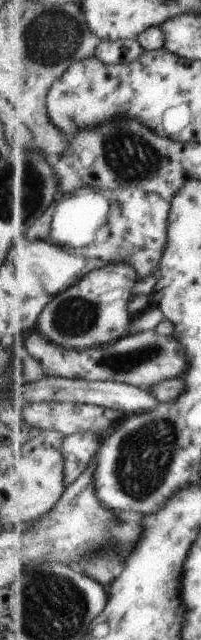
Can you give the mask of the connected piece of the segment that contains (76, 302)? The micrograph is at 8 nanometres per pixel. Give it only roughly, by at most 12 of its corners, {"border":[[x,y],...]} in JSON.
{"border":[[138,269],[93,270],[45,308],[38,329],[66,350],[131,332]]}

